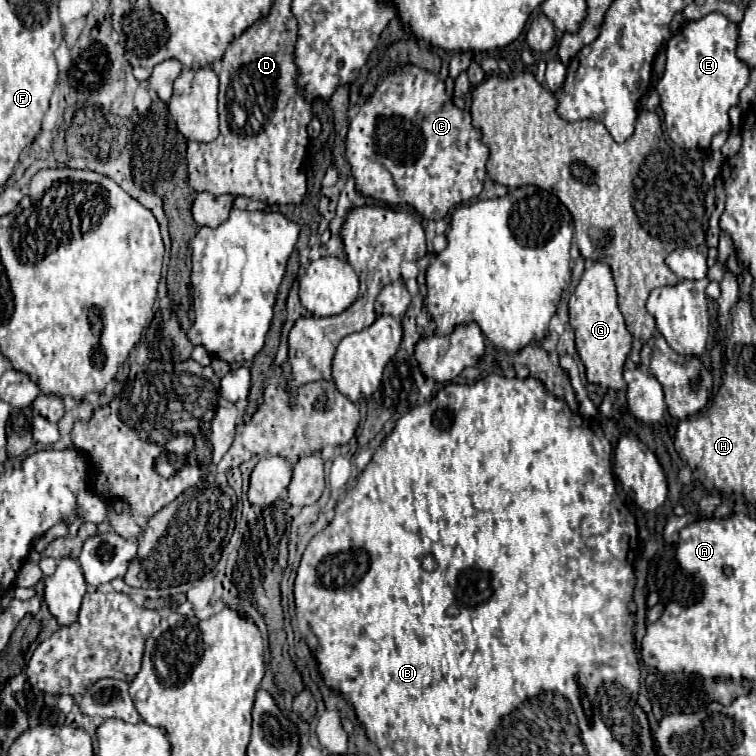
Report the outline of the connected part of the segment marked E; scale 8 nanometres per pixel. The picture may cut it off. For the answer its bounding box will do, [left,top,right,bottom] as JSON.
[655,13,751,163]

